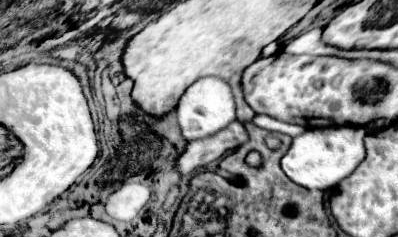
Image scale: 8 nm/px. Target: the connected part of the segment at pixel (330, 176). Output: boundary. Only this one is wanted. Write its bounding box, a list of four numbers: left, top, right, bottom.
[282,125,364,189]

